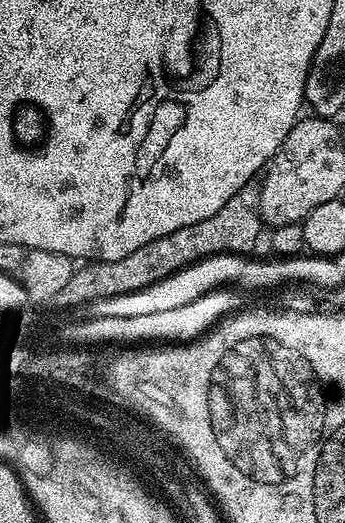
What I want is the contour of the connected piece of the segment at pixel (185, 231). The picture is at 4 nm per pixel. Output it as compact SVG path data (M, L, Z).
M246 187L241 189L211 219L202 219L200 223L191 223L191 227L179 227L179 231L171 231L171 235L163 235L159 239L151 239L151 243L143 243L139 251L131 251L131 255L123 255L123 259L114 261L91 261L74 268L70 281L59 291L56 299L58 306L69 309L98 301L111 299L111 295L127 295L141 288L151 287L168 276L175 275L181 269L196 267L209 257L232 253L236 255L252 254L257 244L262 244L263 222L257 204L260 188Z

